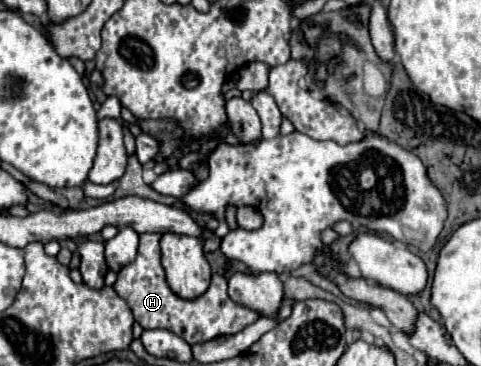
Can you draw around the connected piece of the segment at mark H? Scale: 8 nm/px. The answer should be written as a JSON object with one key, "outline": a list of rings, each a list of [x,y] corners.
{"outline":[[[142,234],[136,260],[118,272],[118,280],[114,284],[114,290],[118,292],[118,296],[122,296],[128,302],[128,306],[134,314],[134,320],[144,330],[164,328],[164,330],[170,330],[172,334],[180,336],[188,344],[200,344],[200,342],[208,342],[208,340],[214,340],[220,336],[238,334],[248,324],[258,320],[258,314],[254,310],[242,308],[240,304],[234,304],[230,300],[228,280],[220,274],[212,276],[210,288],[198,300],[178,298],[166,284],[164,268],[160,264],[160,238],[162,238],[160,234]]]}

